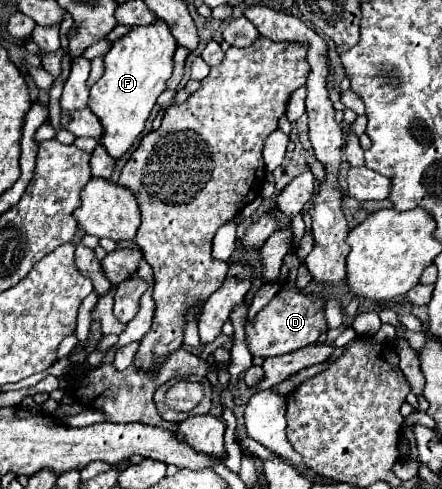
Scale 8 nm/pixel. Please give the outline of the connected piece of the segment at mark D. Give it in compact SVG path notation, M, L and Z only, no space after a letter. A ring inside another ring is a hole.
M299 289L279 291L251 321L245 319L245 341L251 355L273 357L315 345L319 335L329 329L325 319L325 299L315 293L301 293Z

